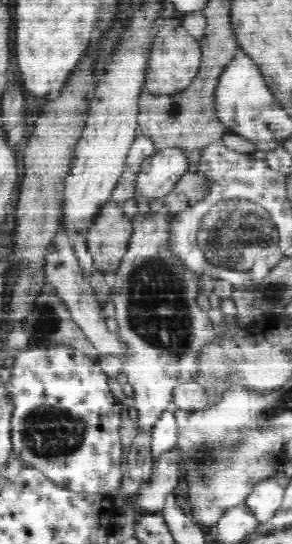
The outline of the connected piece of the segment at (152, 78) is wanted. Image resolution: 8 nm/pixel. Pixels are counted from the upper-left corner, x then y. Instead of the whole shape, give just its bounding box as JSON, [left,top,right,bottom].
[146,18,202,95]

